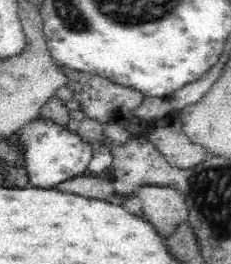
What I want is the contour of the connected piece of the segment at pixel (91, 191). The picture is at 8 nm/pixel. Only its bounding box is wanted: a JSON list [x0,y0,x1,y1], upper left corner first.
[52,174,114,199]

